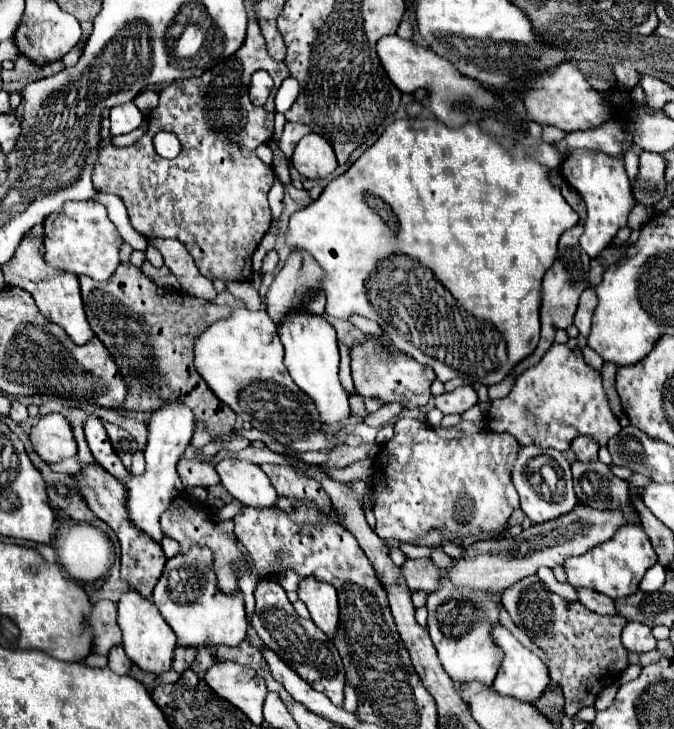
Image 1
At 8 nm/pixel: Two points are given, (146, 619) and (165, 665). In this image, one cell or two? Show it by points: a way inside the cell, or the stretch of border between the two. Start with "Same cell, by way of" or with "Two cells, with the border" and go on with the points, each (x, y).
Same cell, by way of (166, 664)

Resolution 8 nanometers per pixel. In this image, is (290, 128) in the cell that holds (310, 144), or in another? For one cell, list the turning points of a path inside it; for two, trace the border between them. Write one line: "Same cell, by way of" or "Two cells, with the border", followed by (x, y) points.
Two cells, with the border (289, 161), (293, 156), (297, 143), (299, 143), (299, 141), (303, 137), (305, 137), (305, 135), (308, 135), (311, 132)

